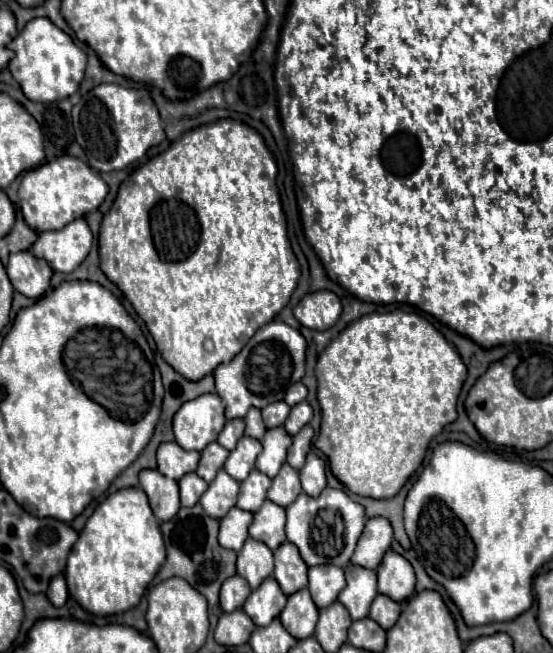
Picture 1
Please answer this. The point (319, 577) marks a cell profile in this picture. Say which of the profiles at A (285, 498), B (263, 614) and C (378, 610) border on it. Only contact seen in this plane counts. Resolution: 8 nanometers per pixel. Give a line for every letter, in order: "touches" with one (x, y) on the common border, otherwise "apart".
A: apart
B: apart
C: apart

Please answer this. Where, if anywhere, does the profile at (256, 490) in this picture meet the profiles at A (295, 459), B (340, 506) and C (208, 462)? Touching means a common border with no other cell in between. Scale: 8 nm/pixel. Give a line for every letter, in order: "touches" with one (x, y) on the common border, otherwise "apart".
A: apart
B: apart
C: apart

